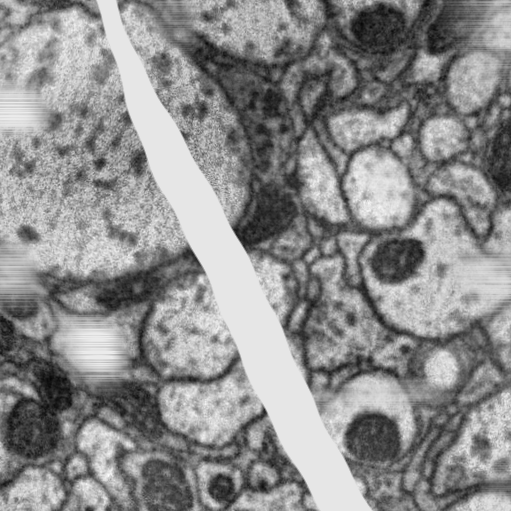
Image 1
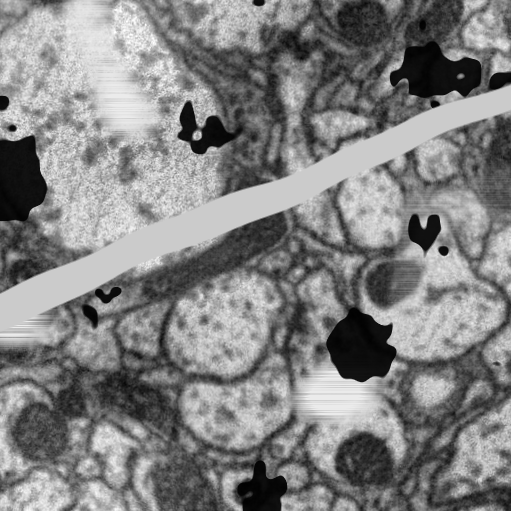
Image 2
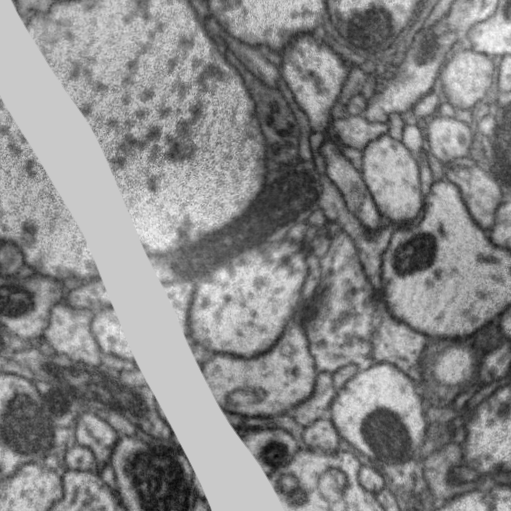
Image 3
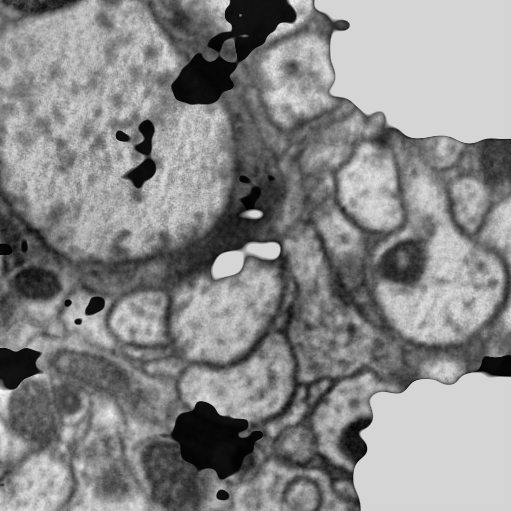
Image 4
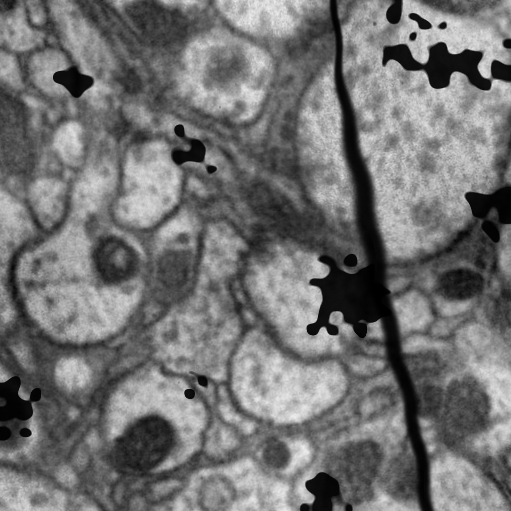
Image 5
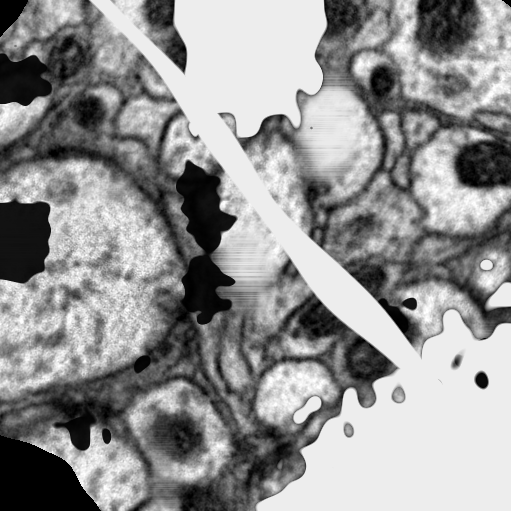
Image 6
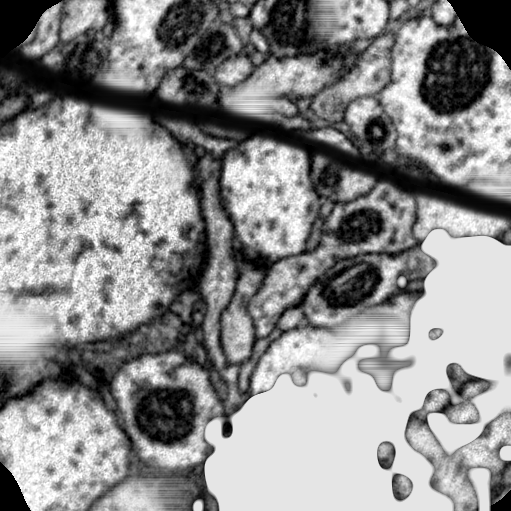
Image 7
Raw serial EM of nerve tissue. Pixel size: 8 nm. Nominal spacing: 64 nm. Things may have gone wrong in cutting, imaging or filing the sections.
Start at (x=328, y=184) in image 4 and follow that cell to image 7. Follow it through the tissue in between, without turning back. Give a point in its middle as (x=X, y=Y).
(x=380, y=221)

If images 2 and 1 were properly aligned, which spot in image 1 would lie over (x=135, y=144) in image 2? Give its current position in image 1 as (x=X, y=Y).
(x=118, y=169)

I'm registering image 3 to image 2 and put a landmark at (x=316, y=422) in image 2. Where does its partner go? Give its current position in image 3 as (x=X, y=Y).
(x=337, y=394)

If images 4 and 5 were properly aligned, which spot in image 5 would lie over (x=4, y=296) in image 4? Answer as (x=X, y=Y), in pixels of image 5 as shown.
(x=495, y=298)

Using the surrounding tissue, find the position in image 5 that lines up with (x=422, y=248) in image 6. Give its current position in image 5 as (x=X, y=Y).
(x=144, y=345)

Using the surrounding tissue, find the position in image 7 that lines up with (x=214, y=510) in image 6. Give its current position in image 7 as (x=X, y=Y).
(x=192, y=493)

